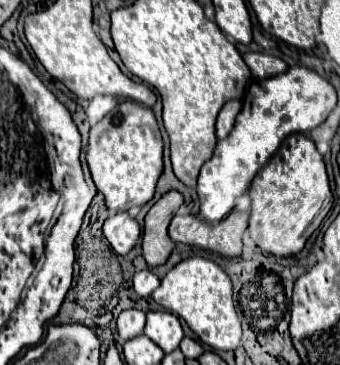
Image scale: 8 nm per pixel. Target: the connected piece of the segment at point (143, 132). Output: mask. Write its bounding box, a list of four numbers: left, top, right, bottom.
[86,101,164,213]

